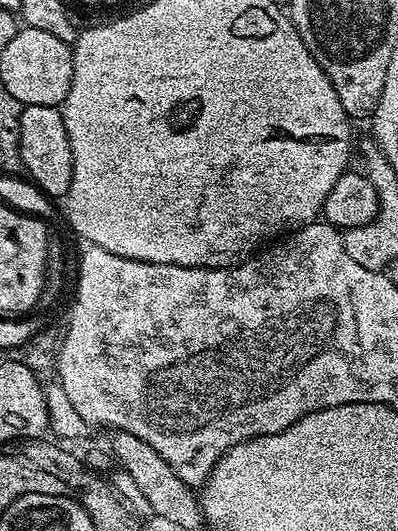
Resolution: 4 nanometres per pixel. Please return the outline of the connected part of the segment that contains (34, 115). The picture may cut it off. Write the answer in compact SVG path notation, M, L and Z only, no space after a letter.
M30 104L22 107L19 118L19 150L22 169L33 184L50 198L68 197L73 159L71 158L71 138L67 138L67 126L63 126L60 107Z

